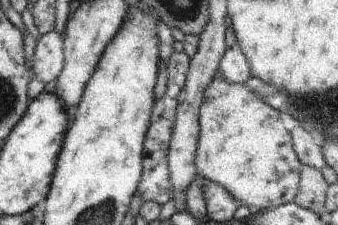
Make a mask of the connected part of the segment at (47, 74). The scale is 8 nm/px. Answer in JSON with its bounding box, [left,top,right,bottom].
[33,29,64,83]

